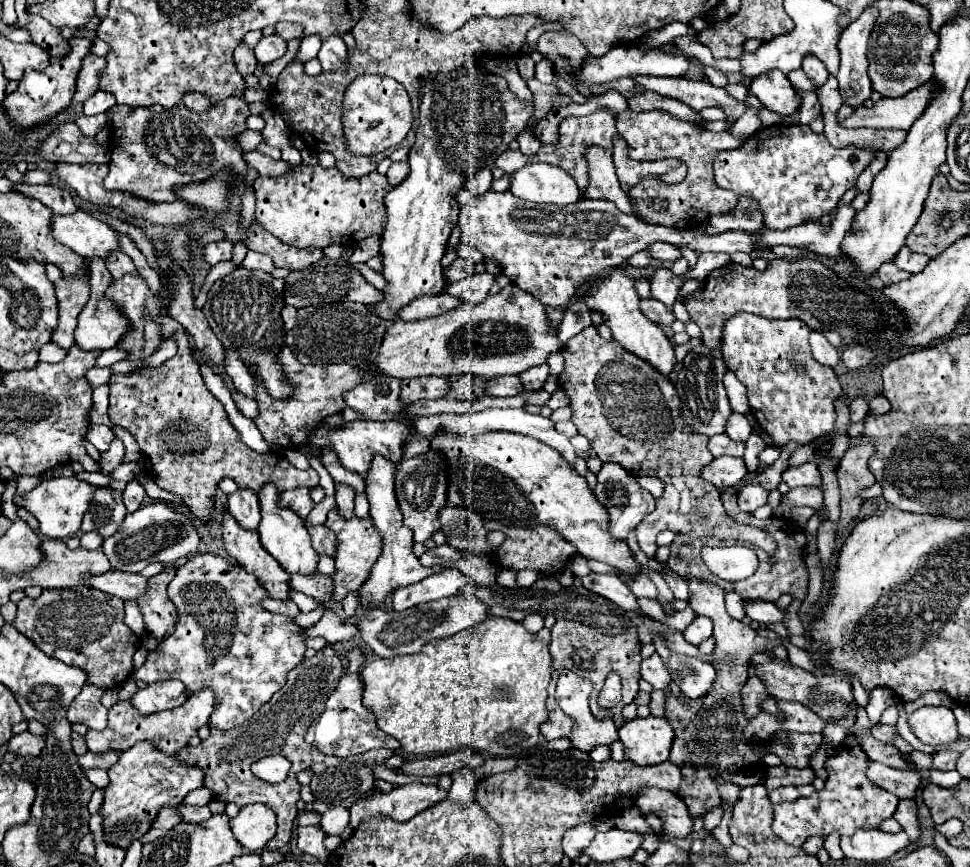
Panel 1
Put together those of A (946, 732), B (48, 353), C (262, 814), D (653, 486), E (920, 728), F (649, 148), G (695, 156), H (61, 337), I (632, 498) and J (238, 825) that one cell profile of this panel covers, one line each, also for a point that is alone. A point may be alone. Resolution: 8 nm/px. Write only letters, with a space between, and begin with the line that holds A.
A E
B
C J
D
F G
H
I

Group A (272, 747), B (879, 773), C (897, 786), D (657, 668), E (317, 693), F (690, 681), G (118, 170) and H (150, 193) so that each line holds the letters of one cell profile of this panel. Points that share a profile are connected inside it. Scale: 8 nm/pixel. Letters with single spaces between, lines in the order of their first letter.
A E
B C
D
F
G H

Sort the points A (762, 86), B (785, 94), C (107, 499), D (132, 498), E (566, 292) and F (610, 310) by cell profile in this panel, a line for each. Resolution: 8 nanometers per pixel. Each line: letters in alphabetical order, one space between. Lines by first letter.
A B
C
D
E
F

